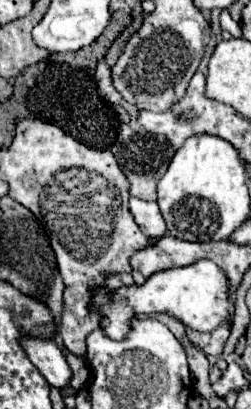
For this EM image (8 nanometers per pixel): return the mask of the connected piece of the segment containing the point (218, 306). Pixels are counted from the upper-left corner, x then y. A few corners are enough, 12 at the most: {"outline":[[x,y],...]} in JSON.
{"outline":[[210,260],[96,288],[114,340],[136,314],[168,312],[198,332],[230,318],[226,276]]}

